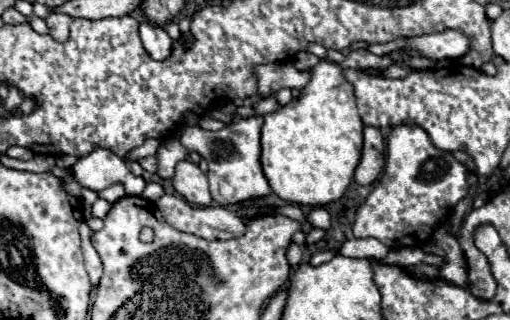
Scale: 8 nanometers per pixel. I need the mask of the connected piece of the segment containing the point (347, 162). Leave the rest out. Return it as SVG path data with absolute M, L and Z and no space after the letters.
M321 60L311 70L311 80L301 88L299 98L281 106L273 114L263 116L261 128L261 166L271 190L293 204L301 206L325 206L343 196L353 180L353 172L359 164L363 148L363 122L355 106L355 94L351 82L343 76L343 68L331 60Z

